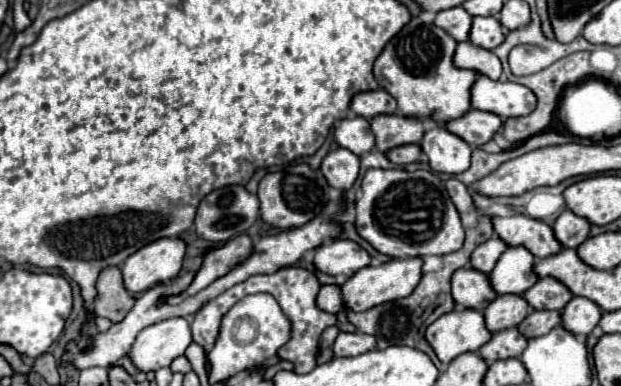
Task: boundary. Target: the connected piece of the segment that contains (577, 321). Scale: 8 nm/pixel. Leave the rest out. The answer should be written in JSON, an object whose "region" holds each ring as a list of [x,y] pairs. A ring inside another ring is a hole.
{"region":[[[572,298],[562,308],[562,326],[574,336],[586,336],[598,324],[602,310],[588,298]]]}

